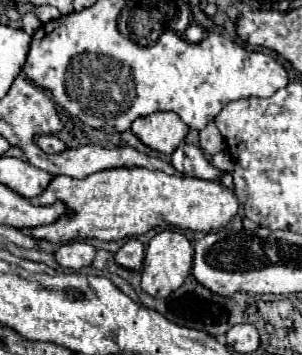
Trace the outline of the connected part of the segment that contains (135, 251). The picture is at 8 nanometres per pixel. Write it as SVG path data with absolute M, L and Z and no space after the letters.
M129 238L115 254L115 262L127 270L139 270L143 264L143 256L145 256L143 244L135 238Z

